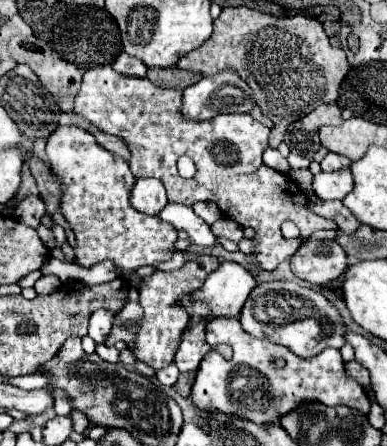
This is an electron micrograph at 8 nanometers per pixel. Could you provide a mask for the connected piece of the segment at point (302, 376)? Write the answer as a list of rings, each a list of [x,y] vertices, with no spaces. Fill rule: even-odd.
[[[217,317],[207,325],[207,343],[211,351],[205,355],[197,369],[197,379],[193,383],[191,399],[203,411],[223,411],[229,415],[245,417],[253,423],[277,423],[281,415],[289,413],[299,403],[313,399],[325,405],[349,405],[363,413],[369,413],[371,399],[353,379],[345,375],[343,359],[337,349],[325,349],[315,357],[301,359],[293,355],[287,347],[271,343],[267,339],[257,339],[243,331],[239,319]],[[217,345],[229,345],[233,349],[231,359],[217,353]],[[273,359],[285,359],[283,369],[271,365]]]

